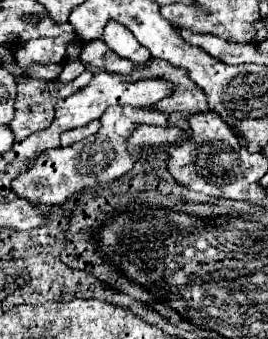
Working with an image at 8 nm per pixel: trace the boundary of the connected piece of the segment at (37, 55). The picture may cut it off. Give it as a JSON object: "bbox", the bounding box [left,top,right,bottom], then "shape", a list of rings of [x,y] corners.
{"bbox":[16,33,70,67],"shape":[[[62,33],[62,37],[56,39],[28,41],[16,51],[16,61],[24,67],[30,63],[60,63],[66,59],[68,41],[70,41],[68,33]]]}

